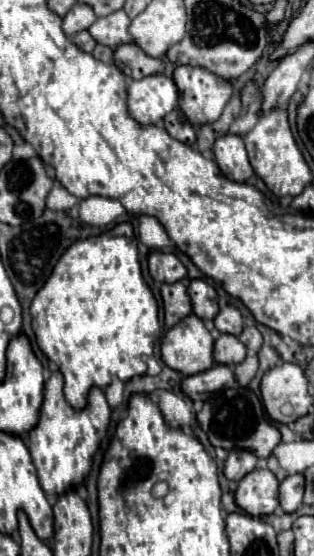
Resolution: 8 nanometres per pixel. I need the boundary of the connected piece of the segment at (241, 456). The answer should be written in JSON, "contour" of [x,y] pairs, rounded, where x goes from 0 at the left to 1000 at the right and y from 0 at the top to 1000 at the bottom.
{"contour":[[[739,808],[713,833],[720,862],[764,865],[783,851],[796,851],[815,840],[815,829],[822,822],[809,815],[790,815],[783,808]]]}

